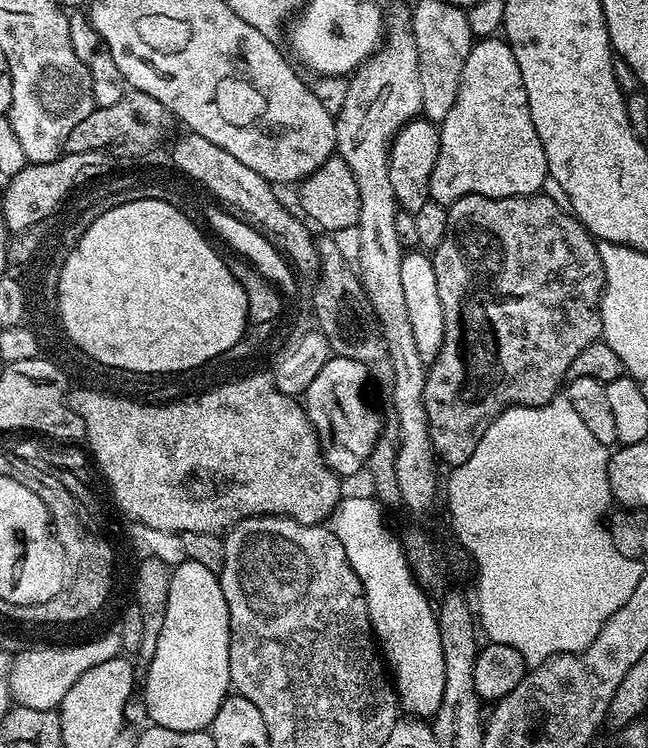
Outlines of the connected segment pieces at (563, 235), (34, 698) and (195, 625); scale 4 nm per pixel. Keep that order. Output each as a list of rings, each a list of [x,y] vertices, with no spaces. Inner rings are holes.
[[[544,195],[463,196],[447,205],[448,233],[446,238],[442,238],[440,245],[431,253],[434,278],[438,281],[438,298],[442,298],[442,314],[446,318],[446,334],[442,342],[442,350],[436,355],[436,359],[431,361],[428,368],[424,405],[430,426],[430,442],[434,446],[437,457],[443,463],[445,460],[448,466],[466,462],[466,458],[470,458],[470,454],[474,454],[474,446],[478,446],[482,434],[486,434],[488,427],[508,408],[542,406],[556,399],[566,377],[573,371],[573,369],[571,370],[572,363],[596,339],[598,341],[601,339],[600,296],[604,292],[604,267],[597,241],[572,215],[571,211],[562,207],[559,199],[557,199],[558,201],[551,200],[550,197]]]
[[[112,630],[97,640],[88,640],[85,644],[72,644],[69,648],[32,648],[17,651],[11,657],[8,666],[8,690],[11,699],[19,707],[30,710],[59,709],[62,698],[66,698],[70,686],[86,674],[98,662],[110,662],[110,658],[121,655],[119,631]]]
[[[183,560],[172,570],[166,622],[158,634],[154,658],[147,661],[144,704],[153,725],[166,730],[202,732],[211,725],[218,706],[229,695],[230,610],[222,594],[219,575],[193,560]]]

